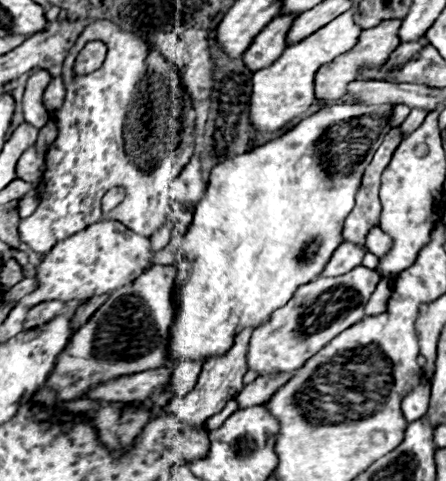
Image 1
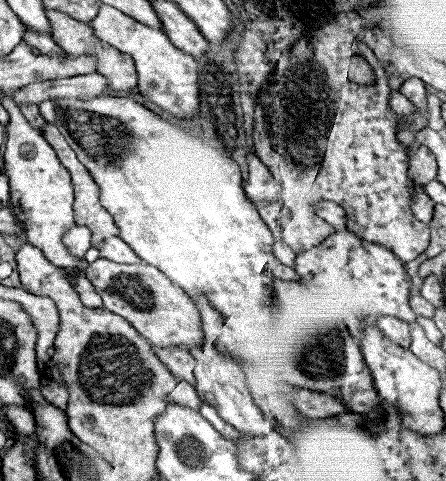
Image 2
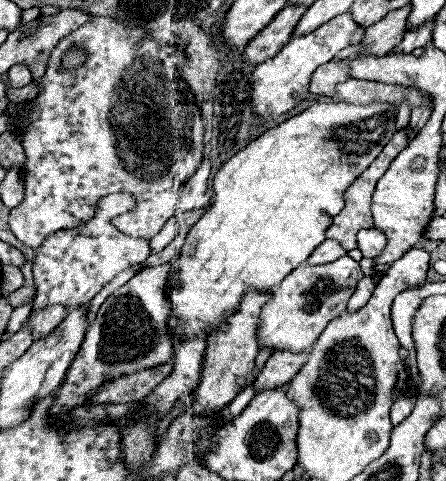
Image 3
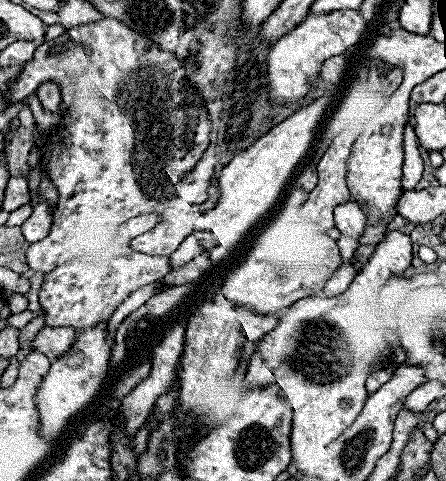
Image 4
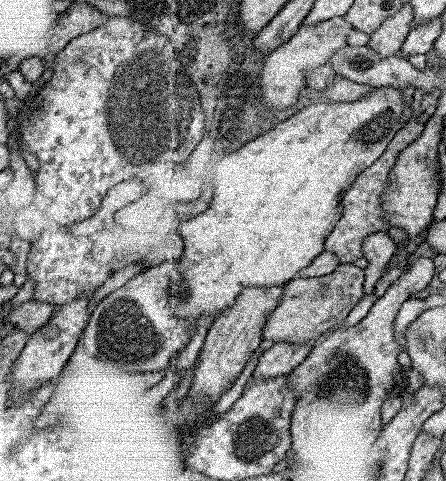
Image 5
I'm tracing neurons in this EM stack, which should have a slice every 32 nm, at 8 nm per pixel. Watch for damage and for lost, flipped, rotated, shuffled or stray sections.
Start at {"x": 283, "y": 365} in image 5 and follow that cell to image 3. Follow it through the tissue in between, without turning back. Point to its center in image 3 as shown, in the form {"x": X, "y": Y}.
{"x": 283, "y": 366}

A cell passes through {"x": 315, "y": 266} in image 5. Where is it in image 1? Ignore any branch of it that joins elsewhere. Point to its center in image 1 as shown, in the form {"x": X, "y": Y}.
{"x": 346, "y": 258}

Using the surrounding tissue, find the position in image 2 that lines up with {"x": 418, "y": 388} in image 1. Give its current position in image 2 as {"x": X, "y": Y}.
{"x": 53, "y": 379}

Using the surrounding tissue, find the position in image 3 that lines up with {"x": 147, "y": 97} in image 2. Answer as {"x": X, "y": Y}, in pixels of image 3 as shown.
{"x": 300, "y": 104}

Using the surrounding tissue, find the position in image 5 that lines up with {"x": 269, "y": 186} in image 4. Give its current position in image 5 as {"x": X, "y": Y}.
{"x": 258, "y": 190}

